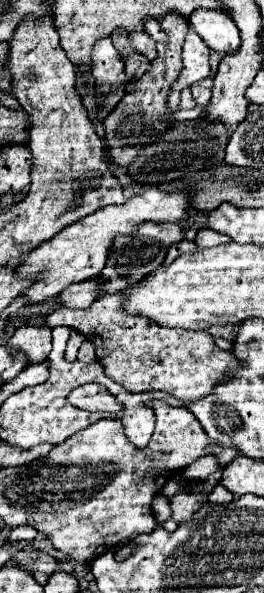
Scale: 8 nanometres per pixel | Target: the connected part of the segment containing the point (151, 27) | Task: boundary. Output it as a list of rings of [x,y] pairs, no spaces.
[[[150,16],[144,18],[144,32],[150,34],[154,42],[160,42],[160,40],[164,42],[164,40],[166,40],[164,34],[160,34],[160,22],[158,22],[156,18],[150,18]]]

